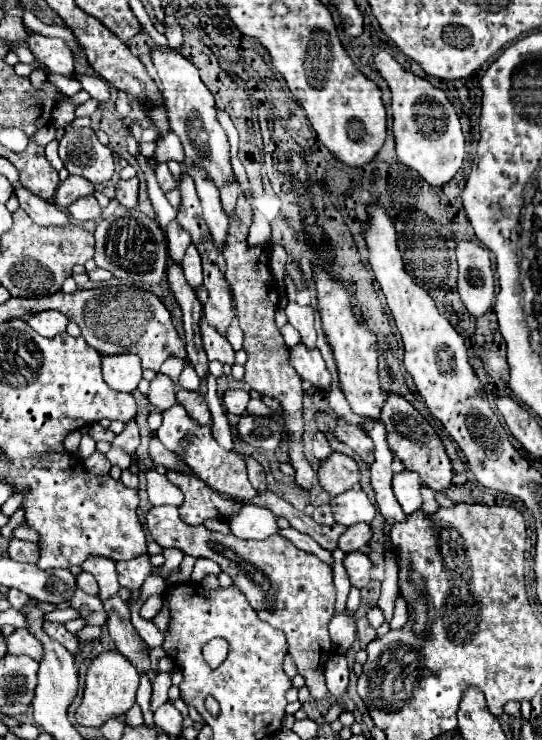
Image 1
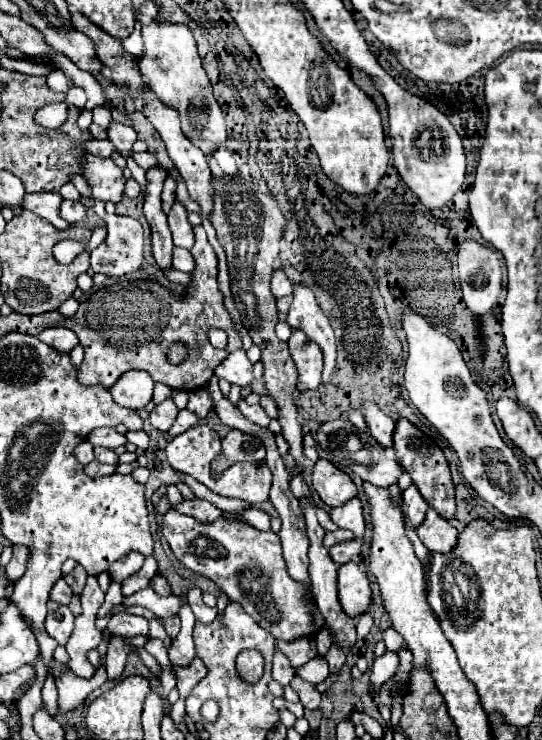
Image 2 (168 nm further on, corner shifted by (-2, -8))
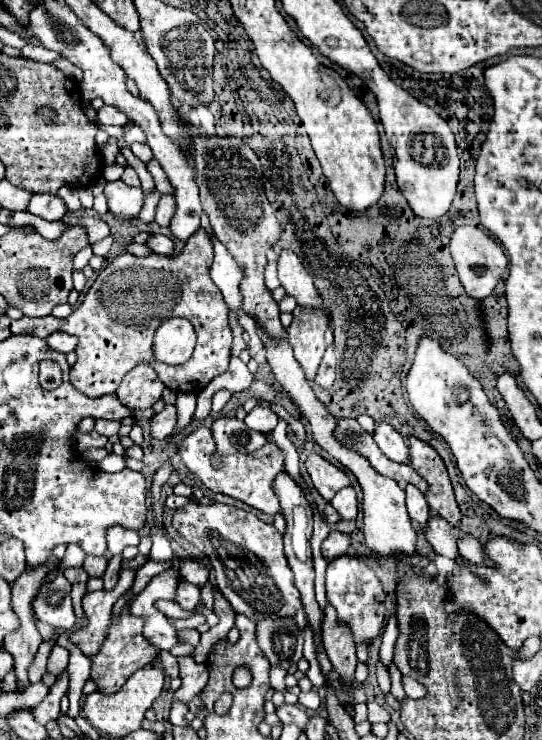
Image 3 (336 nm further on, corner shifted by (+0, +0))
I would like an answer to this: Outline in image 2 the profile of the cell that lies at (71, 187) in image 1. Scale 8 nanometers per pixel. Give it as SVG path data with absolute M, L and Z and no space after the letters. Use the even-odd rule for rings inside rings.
M39 192L39 194L25 194L21 208L35 212L37 216L43 216L55 228L61 228L59 204L61 204L61 196L57 192Z

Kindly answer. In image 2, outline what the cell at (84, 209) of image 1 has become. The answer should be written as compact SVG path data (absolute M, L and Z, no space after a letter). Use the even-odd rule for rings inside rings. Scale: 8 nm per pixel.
M63 200L59 206L59 216L63 220L67 220L69 224L81 222L85 218L85 208L81 202L73 202L73 200Z

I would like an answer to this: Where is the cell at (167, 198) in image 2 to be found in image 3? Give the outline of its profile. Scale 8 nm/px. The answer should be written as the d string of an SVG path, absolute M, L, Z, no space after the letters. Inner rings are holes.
M169 194L161 196L161 200L159 200L159 204L157 204L155 222L161 224L161 226L169 226L169 220L171 220L173 212L175 212L175 200L173 200L173 196L169 196Z

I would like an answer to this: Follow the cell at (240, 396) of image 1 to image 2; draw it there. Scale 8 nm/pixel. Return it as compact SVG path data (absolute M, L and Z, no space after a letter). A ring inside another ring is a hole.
M241 400L239 402L239 412L247 418L247 420L251 420L253 424L259 424L259 426L269 426L269 422L271 422L271 418L265 414L265 410L259 406L259 404L255 404L255 406L249 406L249 404L245 404L245 400Z

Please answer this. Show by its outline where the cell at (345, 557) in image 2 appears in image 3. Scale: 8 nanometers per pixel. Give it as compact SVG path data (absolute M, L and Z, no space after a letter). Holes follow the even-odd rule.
M333 530L333 532L323 540L323 546L321 546L323 558L325 558L325 560L333 560L333 558L339 558L339 556L347 554L349 544L351 544L351 536L349 536L349 534L343 534L343 532Z

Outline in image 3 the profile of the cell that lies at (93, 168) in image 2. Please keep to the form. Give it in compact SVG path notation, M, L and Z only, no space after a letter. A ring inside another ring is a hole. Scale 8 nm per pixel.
M123 180L107 182L105 198L111 212L127 218L135 218L143 206L143 192L133 186L127 186Z

